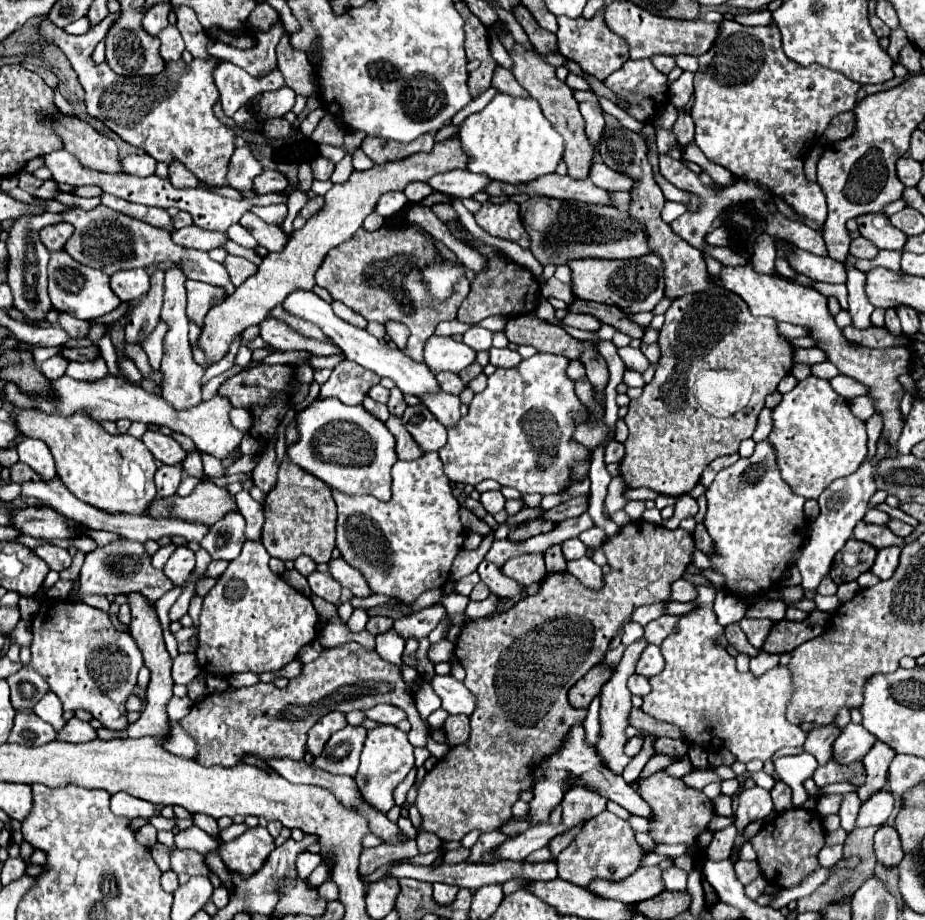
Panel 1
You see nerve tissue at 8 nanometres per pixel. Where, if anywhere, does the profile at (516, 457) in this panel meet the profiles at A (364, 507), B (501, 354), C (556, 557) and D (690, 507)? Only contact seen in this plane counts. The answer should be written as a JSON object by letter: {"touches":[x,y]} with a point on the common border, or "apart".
{"A":{"touches":[442,467]},"B":{"touches":[510,367]},"C":"apart","D":"apart"}

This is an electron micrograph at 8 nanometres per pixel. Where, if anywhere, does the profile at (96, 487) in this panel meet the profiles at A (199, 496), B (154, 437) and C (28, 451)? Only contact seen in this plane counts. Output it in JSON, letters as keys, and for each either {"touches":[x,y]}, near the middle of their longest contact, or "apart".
{"A":{"touches":[150,503]},"B":{"touches":[148,449]},"C":{"touches":[49,450]}}

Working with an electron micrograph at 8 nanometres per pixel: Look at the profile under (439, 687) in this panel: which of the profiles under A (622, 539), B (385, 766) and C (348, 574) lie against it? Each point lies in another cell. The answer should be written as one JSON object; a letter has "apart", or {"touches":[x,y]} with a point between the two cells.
{"A":{"touches":[473,695]},"B":"apart","C":"apart"}

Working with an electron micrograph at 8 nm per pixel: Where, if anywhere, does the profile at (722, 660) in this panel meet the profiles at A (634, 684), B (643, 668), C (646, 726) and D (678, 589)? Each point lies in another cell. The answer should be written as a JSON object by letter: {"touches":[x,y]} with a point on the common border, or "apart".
{"A":{"touches":[650,688]},"B":{"touches":[664,663]},"C":{"touches":[663,721]},"D":{"touches":[694,594]}}

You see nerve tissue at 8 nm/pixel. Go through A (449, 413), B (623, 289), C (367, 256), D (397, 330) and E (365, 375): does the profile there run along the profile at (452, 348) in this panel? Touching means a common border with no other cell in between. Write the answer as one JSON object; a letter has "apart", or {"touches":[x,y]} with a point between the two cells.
{"A":"apart","B":"apart","C":{"touches":[423,347]},"D":"apart","E":"apart"}

